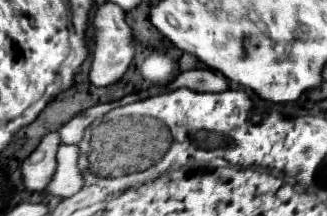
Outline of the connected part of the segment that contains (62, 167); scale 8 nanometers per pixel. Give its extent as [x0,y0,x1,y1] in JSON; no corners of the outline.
[49,146,85,198]

